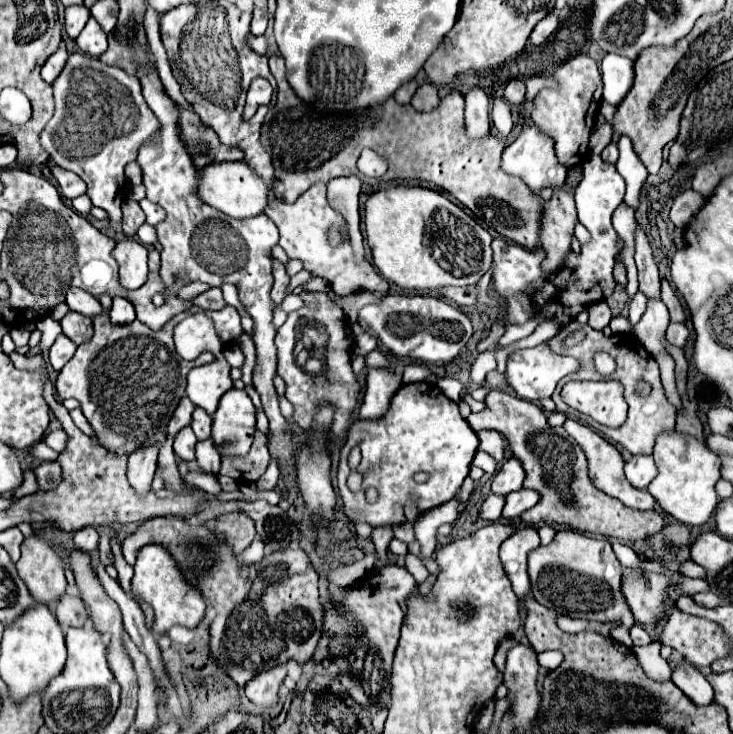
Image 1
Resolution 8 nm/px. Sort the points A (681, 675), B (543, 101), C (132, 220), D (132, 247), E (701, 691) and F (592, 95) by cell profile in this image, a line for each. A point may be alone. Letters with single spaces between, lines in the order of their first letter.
A E
B F
C
D

